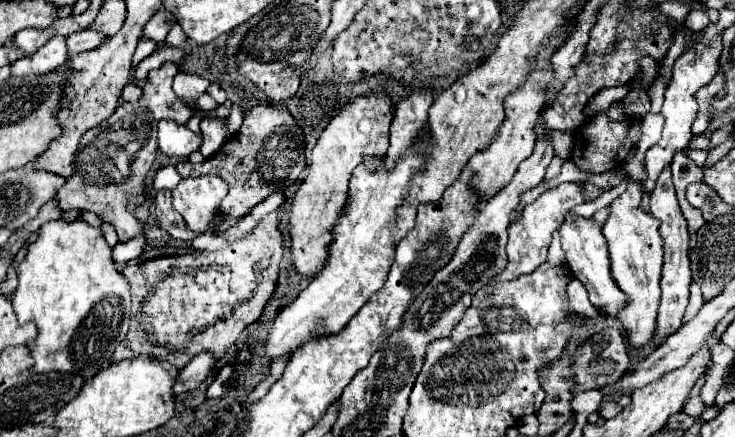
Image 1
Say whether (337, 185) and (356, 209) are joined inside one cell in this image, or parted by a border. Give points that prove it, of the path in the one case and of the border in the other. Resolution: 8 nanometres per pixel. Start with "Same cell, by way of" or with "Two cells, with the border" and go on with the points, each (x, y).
Two cells, with the border (333, 241), (334, 227), (338, 226), (338, 219), (341, 219), (346, 203), (349, 202), (349, 182), (351, 176), (354, 169), (367, 159)

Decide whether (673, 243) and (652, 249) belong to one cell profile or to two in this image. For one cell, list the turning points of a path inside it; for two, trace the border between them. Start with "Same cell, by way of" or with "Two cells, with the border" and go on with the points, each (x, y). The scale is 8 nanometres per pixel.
Two cells, with the border (650, 214), (660, 220), (659, 232), (662, 236), (664, 250), (660, 280), (661, 301), (657, 312), (656, 329)

